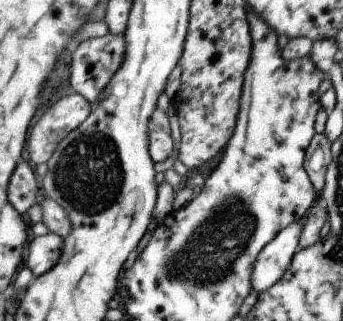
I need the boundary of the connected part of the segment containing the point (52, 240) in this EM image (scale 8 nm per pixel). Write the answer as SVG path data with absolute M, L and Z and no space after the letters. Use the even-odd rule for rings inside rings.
M55 233L43 236L36 236L27 246L27 258L23 260L23 267L29 266L35 276L45 274L47 270L55 268L61 256L63 248L63 238Z

